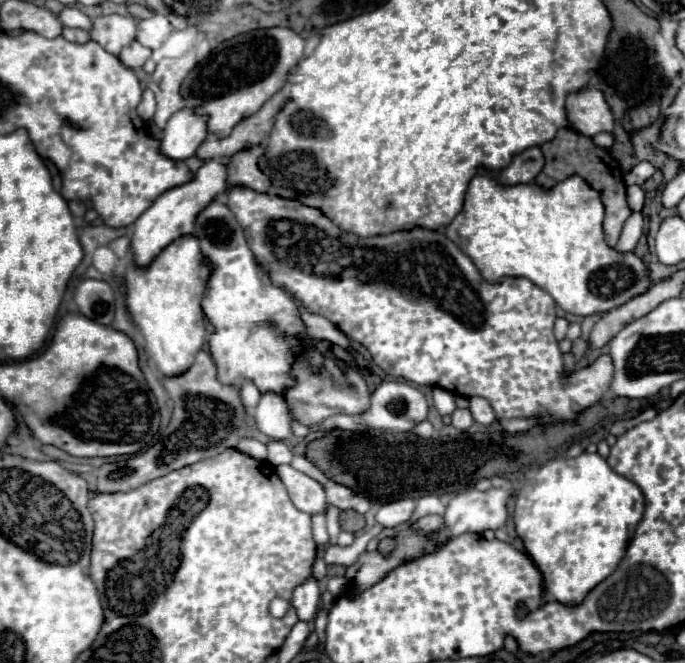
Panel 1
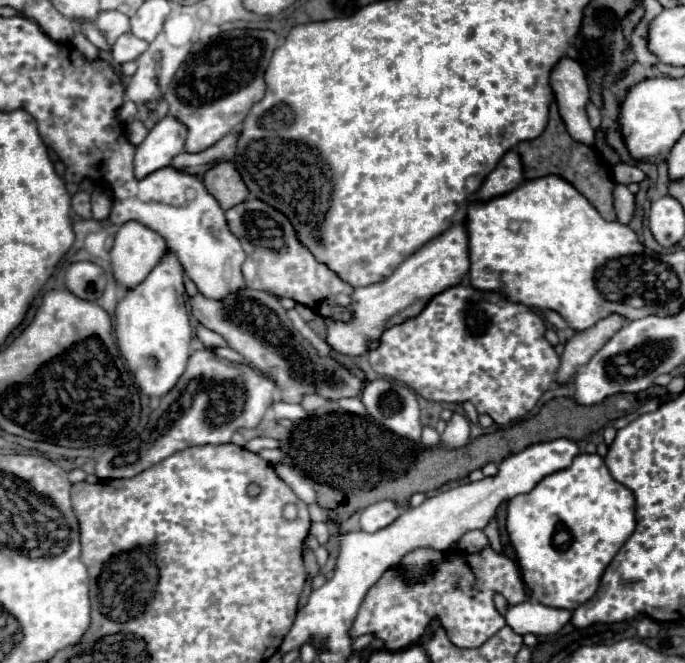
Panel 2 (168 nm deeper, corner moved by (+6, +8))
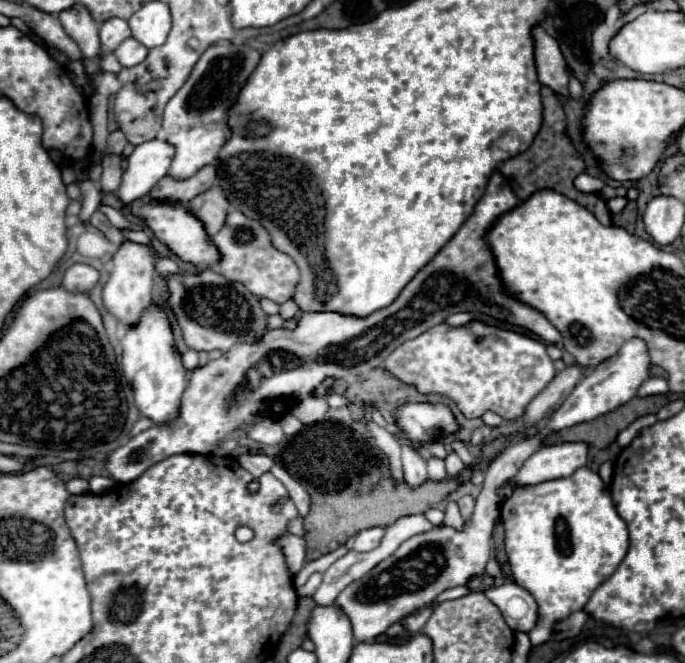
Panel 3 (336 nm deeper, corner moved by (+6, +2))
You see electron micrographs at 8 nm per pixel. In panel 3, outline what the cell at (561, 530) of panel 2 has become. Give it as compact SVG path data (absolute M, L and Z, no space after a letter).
M586 466L578 468L570 478L548 480L536 486L516 486L512 496L502 502L500 520L506 530L504 546L514 582L524 586L538 604L538 622L528 632L534 646L544 644L551 638L556 622L568 618L576 610L582 610L592 592L614 574L616 566L628 552L626 522L616 514L608 486Z

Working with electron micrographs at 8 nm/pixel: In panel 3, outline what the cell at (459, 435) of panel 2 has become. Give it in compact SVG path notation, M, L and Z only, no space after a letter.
M448 454L446 470L448 470L448 478L458 478L464 472L464 464L456 454Z

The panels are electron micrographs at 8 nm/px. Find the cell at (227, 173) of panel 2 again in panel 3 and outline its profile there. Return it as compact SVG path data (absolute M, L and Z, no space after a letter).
M212 188L188 202L190 212L204 224L206 234L212 238L222 226L224 218L228 216L228 200L220 194L220 188Z

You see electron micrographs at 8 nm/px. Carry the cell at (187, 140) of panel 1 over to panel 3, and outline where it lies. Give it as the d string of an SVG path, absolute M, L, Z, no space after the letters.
M154 138L152 142L136 146L122 174L122 182L116 192L118 200L130 206L134 200L146 196L152 186L156 186L156 182L168 174L170 162L172 146L168 146L168 142Z

